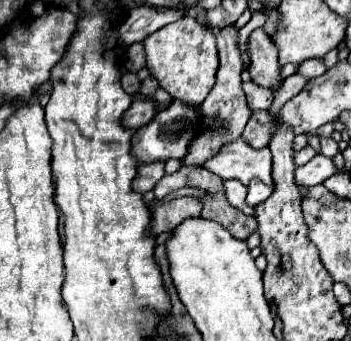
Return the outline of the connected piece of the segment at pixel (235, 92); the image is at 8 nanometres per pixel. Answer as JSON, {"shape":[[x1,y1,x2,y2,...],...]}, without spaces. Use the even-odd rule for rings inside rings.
{"shape":[[235,27,223,29,217,33,217,49,219,49,219,69,217,69,217,81,207,95,207,99,195,107,199,113,199,131,189,143,187,155,181,159,183,165,203,165,207,159,215,157,223,145,235,141,241,137,249,117,251,109,245,103,245,95,241,89,241,57,239,57,239,47,237,47,237,37,235,37]]}

